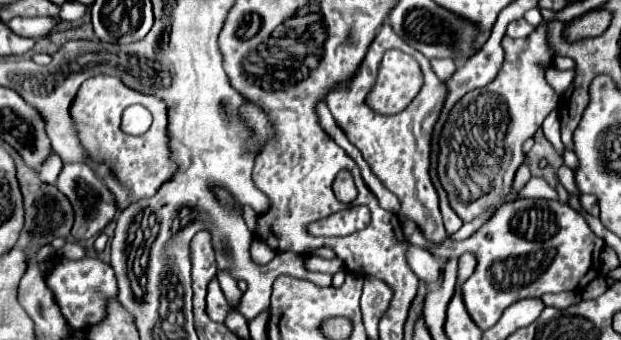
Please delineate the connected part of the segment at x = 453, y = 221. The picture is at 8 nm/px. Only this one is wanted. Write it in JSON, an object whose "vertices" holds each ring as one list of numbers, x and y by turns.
{"vertices":[[432,171,432,177,434,177,434,187,436,187,436,191,438,191,438,197,440,197,440,211,442,211,444,227,446,227,448,235,452,235,452,233,456,233,456,231,462,227,462,221,460,221,460,217,454,213,454,209,448,205,446,191,444,191,444,189,442,189,442,185,438,183,438,179,436,179,434,171]]}

